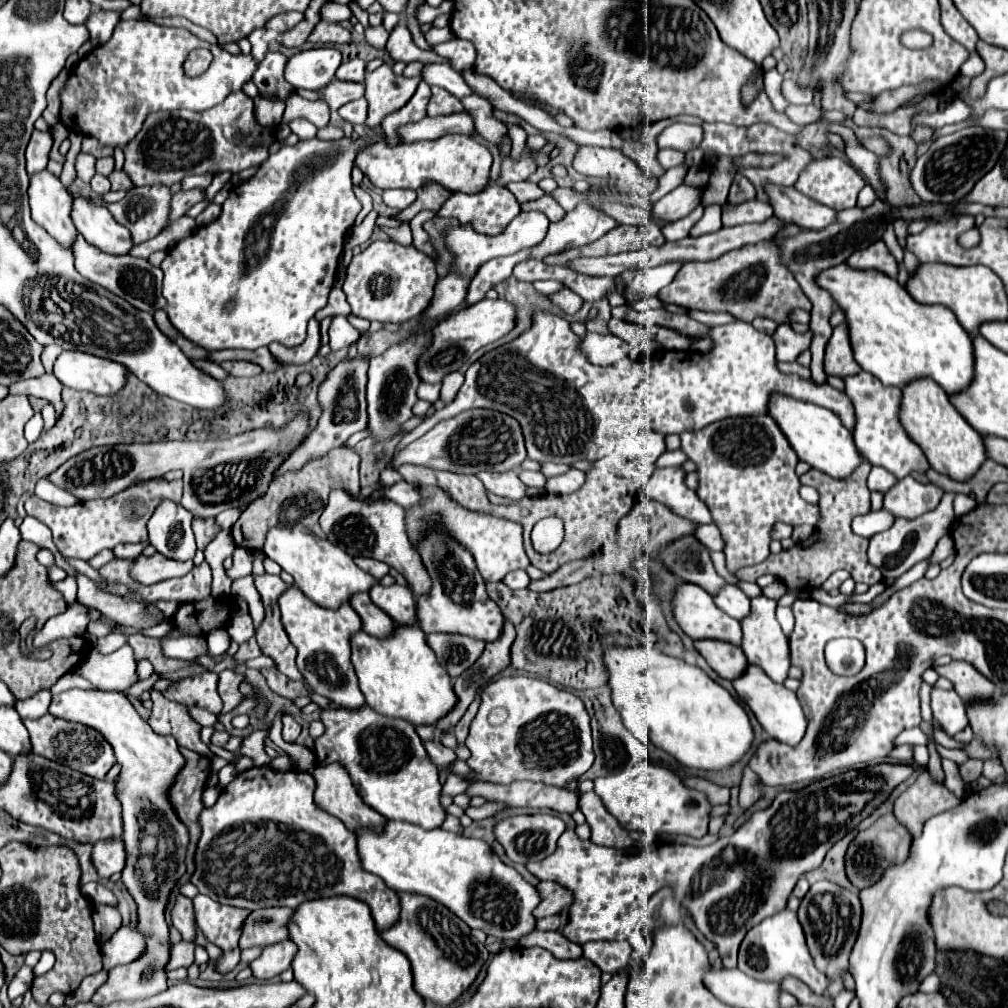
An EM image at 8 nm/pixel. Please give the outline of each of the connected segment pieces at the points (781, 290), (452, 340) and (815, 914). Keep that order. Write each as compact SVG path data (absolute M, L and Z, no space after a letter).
M784 225L772 239L728 251L714 261L690 261L682 265L670 285L660 289L658 299L686 309L714 313L726 311L742 321L752 321L754 317L770 317L776 323L784 323L790 309L794 307L810 311L810 299L802 293L802 287L794 279L792 271L782 263L782 241L798 235L800 231L802 229L796 225Z
M484 299L480 303L470 305L454 315L450 315L444 323L434 329L434 341L430 349L418 359L418 375L426 383L440 383L444 375L460 369L474 351L480 347L494 343L508 335L516 325L516 305L504 299Z
M818 881L810 887L810 891L800 901L798 919L802 923L814 965L822 973L826 973L826 977L830 979L830 985L824 991L824 997L834 1001L836 995L844 989L844 973L848 971L848 957L852 953L852 947L860 931L860 921L862 921L860 897L858 893L852 893L832 881Z

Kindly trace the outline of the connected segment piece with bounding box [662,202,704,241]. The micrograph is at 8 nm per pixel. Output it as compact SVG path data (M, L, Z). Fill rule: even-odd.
M702 202L686 217L678 219L678 221L672 221L668 225L662 227L662 235L666 237L666 241L676 241L676 239L682 239L682 237L688 237L690 235L690 229L694 227L694 223L702 217L702 211L704 206Z

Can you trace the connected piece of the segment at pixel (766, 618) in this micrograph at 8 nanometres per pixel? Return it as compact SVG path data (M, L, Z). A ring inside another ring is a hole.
M764 595L752 599L754 605L754 615L746 617L746 621L742 621L742 651L746 653L750 665L760 667L772 681L776 683L784 683L788 679L788 669L790 669L790 649L788 649L788 639L784 635L784 631L780 629L780 623L774 617L776 611L776 599L768 599Z

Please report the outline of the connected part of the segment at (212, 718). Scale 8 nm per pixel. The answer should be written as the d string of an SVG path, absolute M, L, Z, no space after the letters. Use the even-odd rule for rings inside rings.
M190 707L190 715L204 727L212 727L218 723L218 717L214 713L208 713L204 709L198 709L198 707Z

